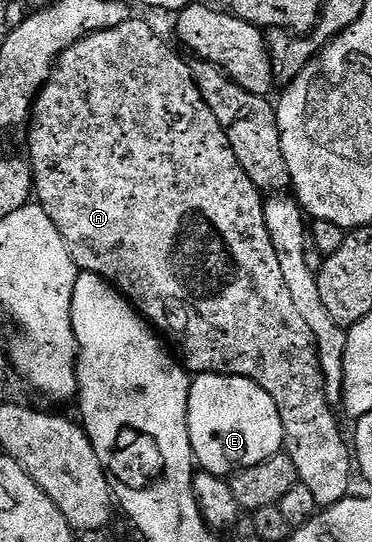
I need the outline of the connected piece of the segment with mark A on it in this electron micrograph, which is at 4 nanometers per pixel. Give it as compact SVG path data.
M127 19L120 23L120 27L89 33L84 39L64 50L58 58L45 87L38 92L38 98L34 101L28 122L29 129L28 160L34 171L36 201L42 206L48 219L56 223L56 231L60 231L75 267L84 273L100 275L114 286L159 334L167 338L170 336L181 364L191 374L222 373L226 377L243 377L264 387L264 391L272 395L276 411L280 411L284 427L284 452L292 459L301 485L312 491L320 507L335 505L351 496L352 449L347 438L346 441L342 438L342 429L334 418L335 408L326 398L318 346L314 343L312 331L308 331L308 323L304 323L304 319L297 313L292 303L292 294L288 292L288 283L284 283L284 274L280 272L280 259L276 259L276 247L272 247L272 239L264 223L263 194L252 183L252 179L244 175L244 167L240 167L240 159L236 159L236 151L232 151L232 143L228 143L224 127L220 127L216 115L212 115L208 103L204 103L200 95L198 84L194 82L194 76L190 73L190 65L182 62L154 34L153 27L145 25L142 21Z

